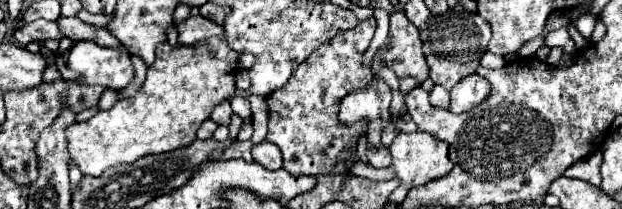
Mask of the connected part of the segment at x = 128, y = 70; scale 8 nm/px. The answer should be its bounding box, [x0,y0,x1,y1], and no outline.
[66,41,134,91]

